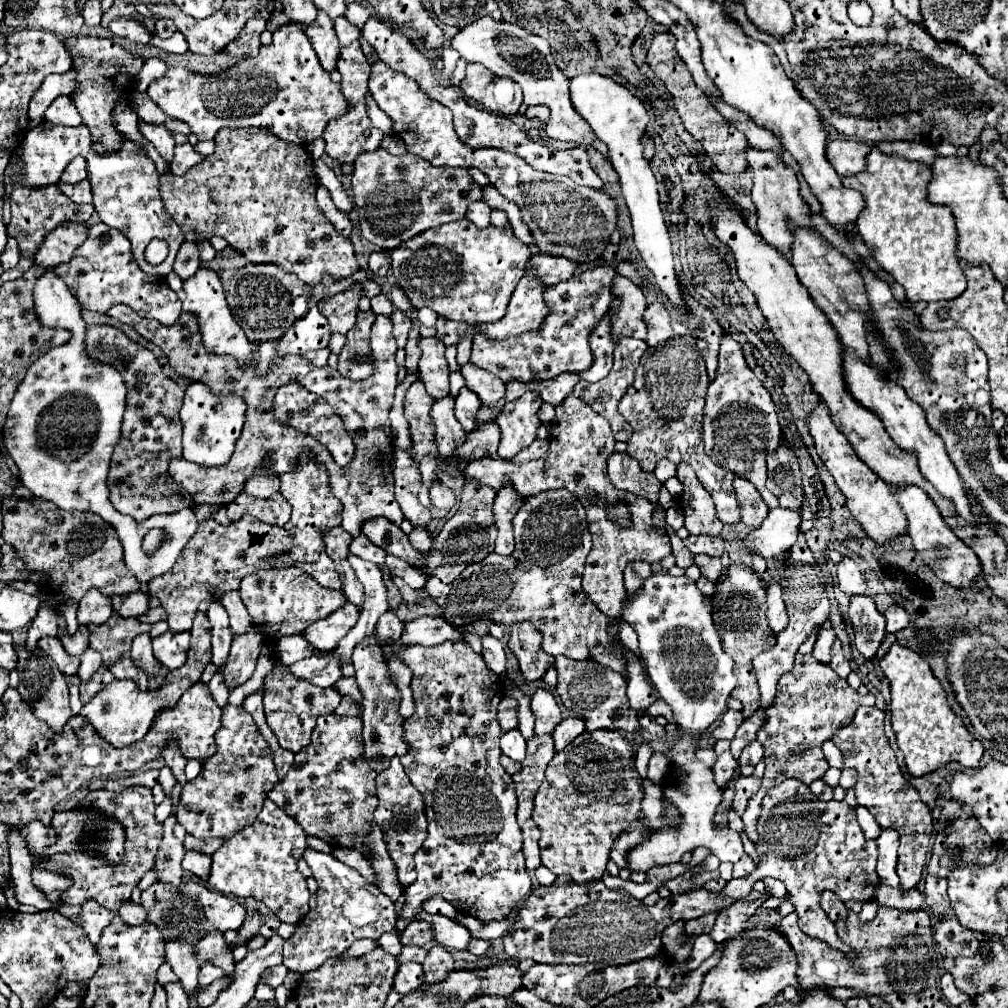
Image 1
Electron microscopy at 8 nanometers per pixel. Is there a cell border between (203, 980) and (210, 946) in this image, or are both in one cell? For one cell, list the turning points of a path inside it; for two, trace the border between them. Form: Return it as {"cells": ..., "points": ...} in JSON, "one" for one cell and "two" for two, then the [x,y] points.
{"cells":"two","points":[[202,964],[217,966],[218,968],[221,968],[224,971],[225,975]]}

